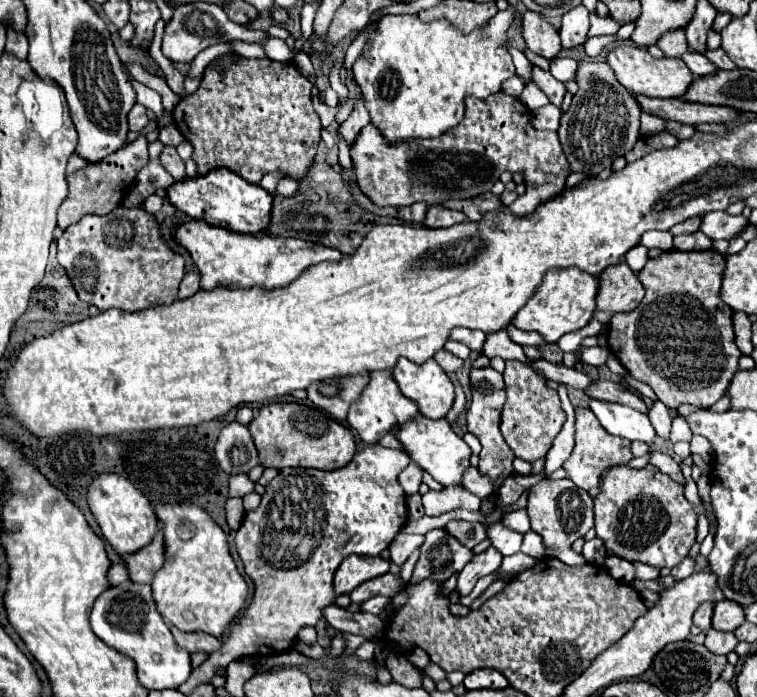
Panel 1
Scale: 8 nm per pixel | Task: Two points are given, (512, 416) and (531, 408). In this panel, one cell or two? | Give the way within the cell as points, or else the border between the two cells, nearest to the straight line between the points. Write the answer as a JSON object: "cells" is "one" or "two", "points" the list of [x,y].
{"cells":"one","points":[[516,415]]}

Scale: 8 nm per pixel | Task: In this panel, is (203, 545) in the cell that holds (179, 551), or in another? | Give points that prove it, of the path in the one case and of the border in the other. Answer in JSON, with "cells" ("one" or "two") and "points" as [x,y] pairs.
{"cells":"one","points":[[191,550]]}

